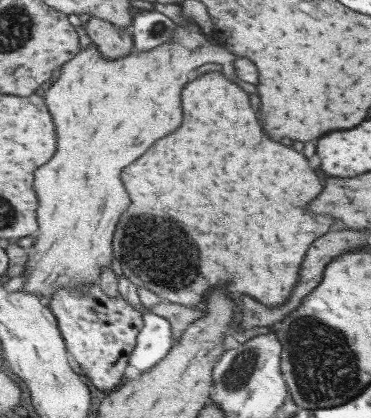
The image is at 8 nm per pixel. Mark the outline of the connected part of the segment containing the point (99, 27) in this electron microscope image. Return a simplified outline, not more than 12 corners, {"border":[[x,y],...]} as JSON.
{"border":[[88,19],[87,37],[106,60],[132,51],[129,29]]}

